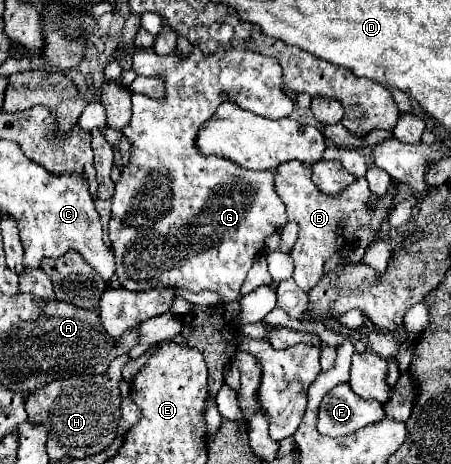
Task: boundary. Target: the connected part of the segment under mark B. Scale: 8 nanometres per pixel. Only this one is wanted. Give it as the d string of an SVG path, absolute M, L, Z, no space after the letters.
M285 162L285 166L277 166L275 190L287 206L287 218L297 222L299 226L299 238L291 250L291 258L295 262L293 280L301 290L308 292L321 280L325 262L333 254L337 254L345 244L355 244L355 230L369 226L379 238L381 226L393 208L393 198L397 196L397 182L393 180L389 184L389 190L383 198L375 196L367 188L365 178L359 178L355 184L347 186L337 196L331 196L317 190L317 186L311 180L311 166L305 166L301 162Z

